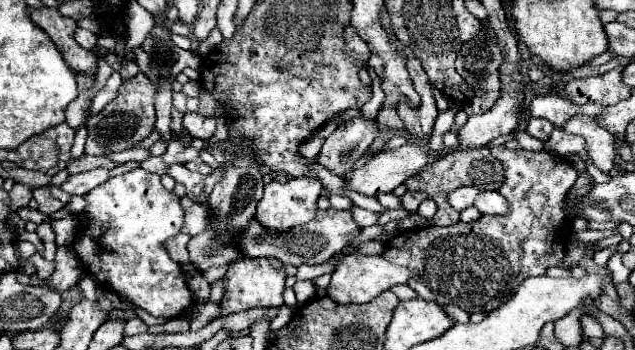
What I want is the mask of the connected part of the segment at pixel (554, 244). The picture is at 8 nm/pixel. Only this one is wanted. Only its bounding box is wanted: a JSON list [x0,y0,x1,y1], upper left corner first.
[383,145,577,313]

